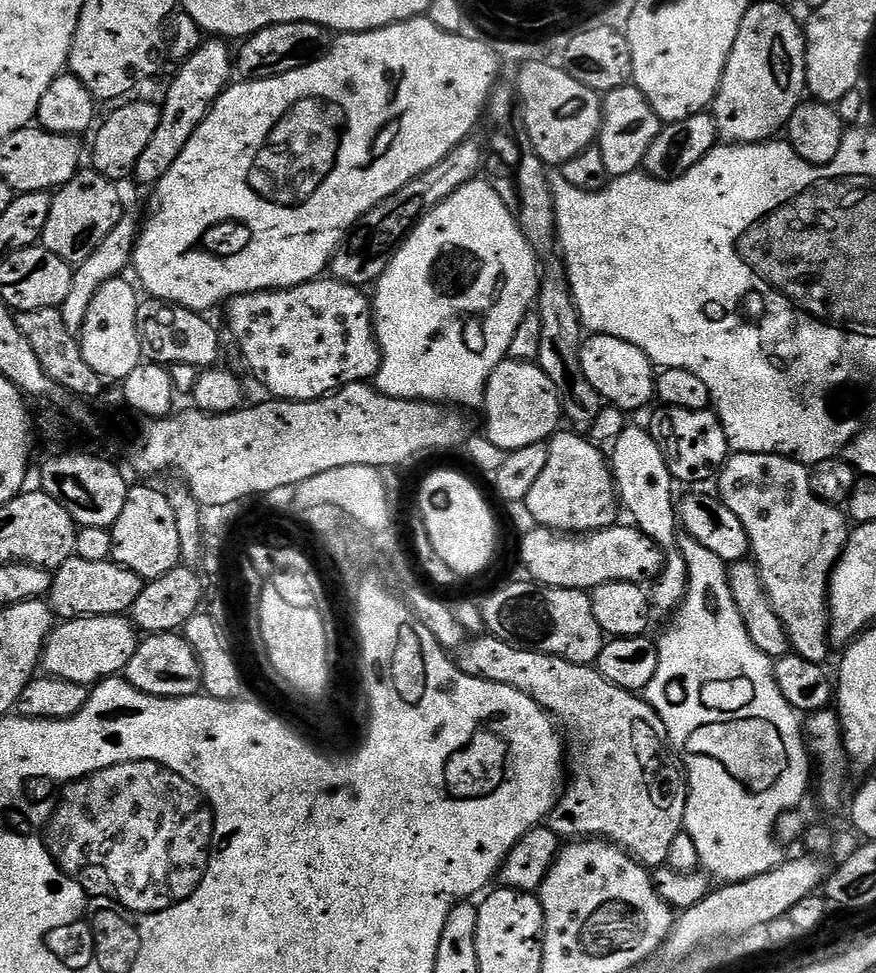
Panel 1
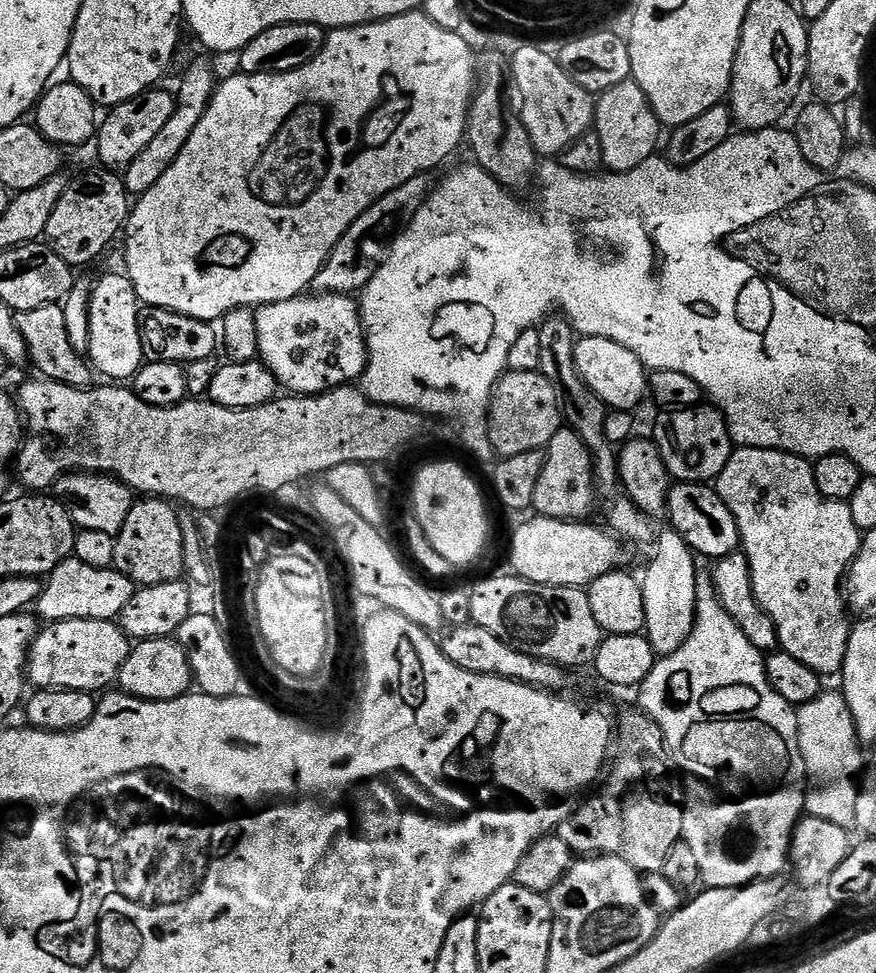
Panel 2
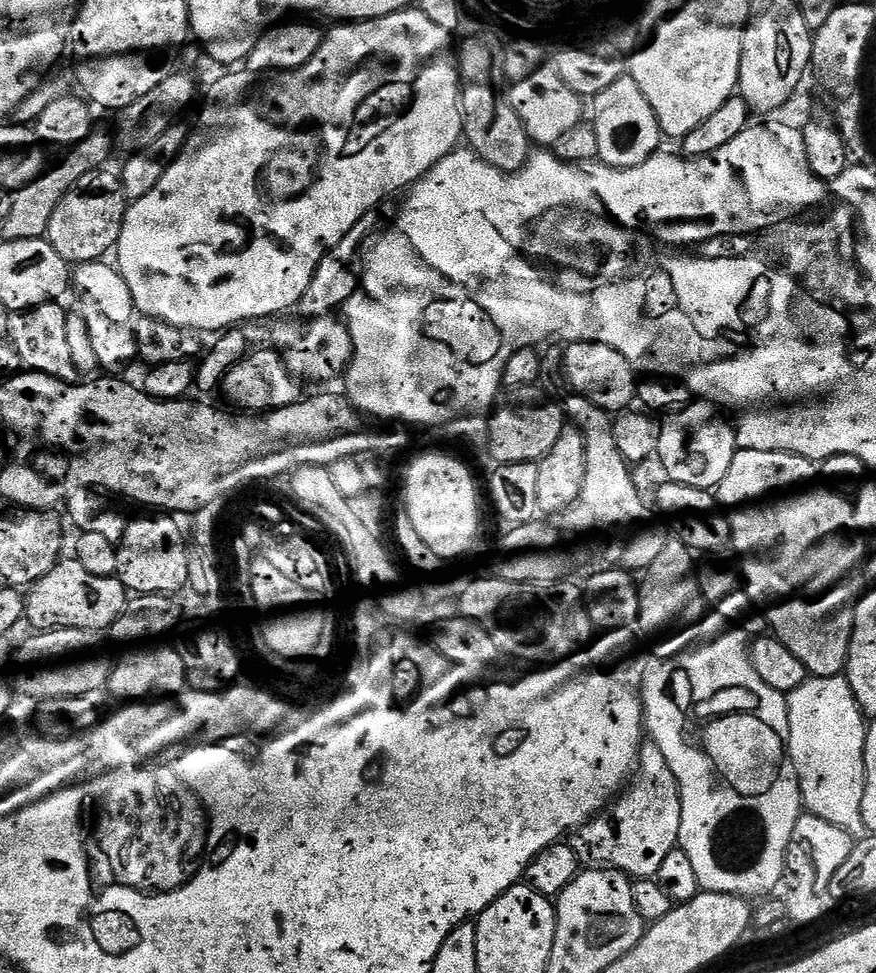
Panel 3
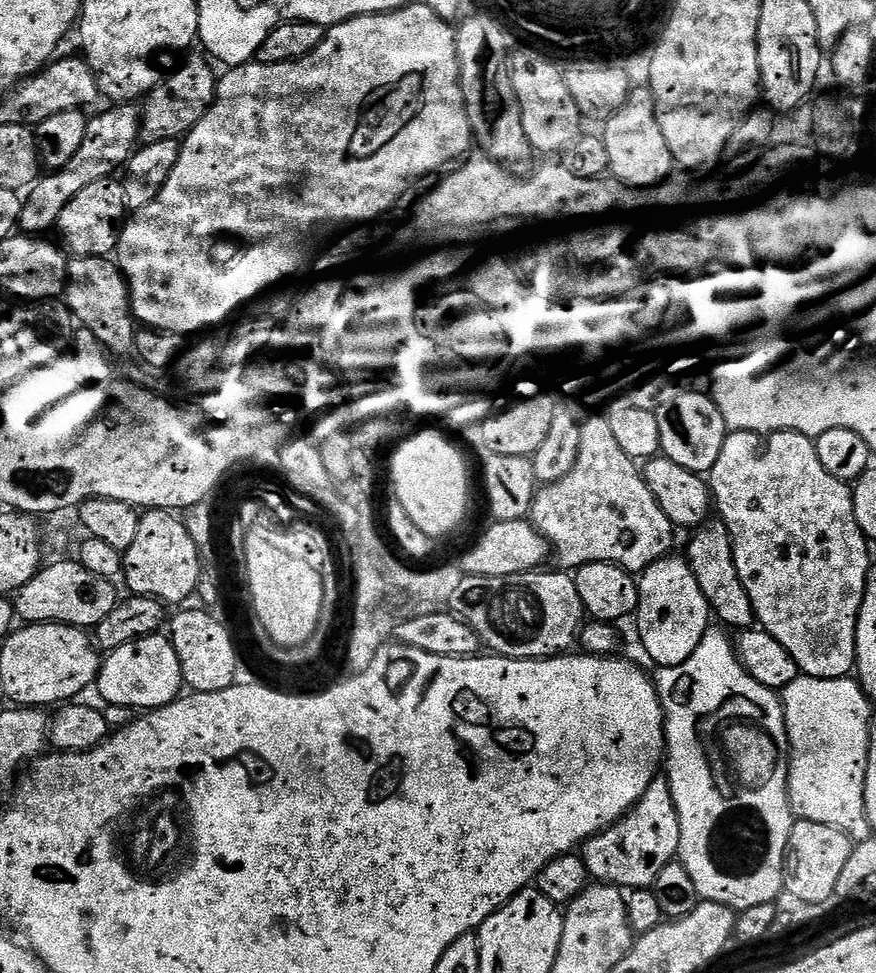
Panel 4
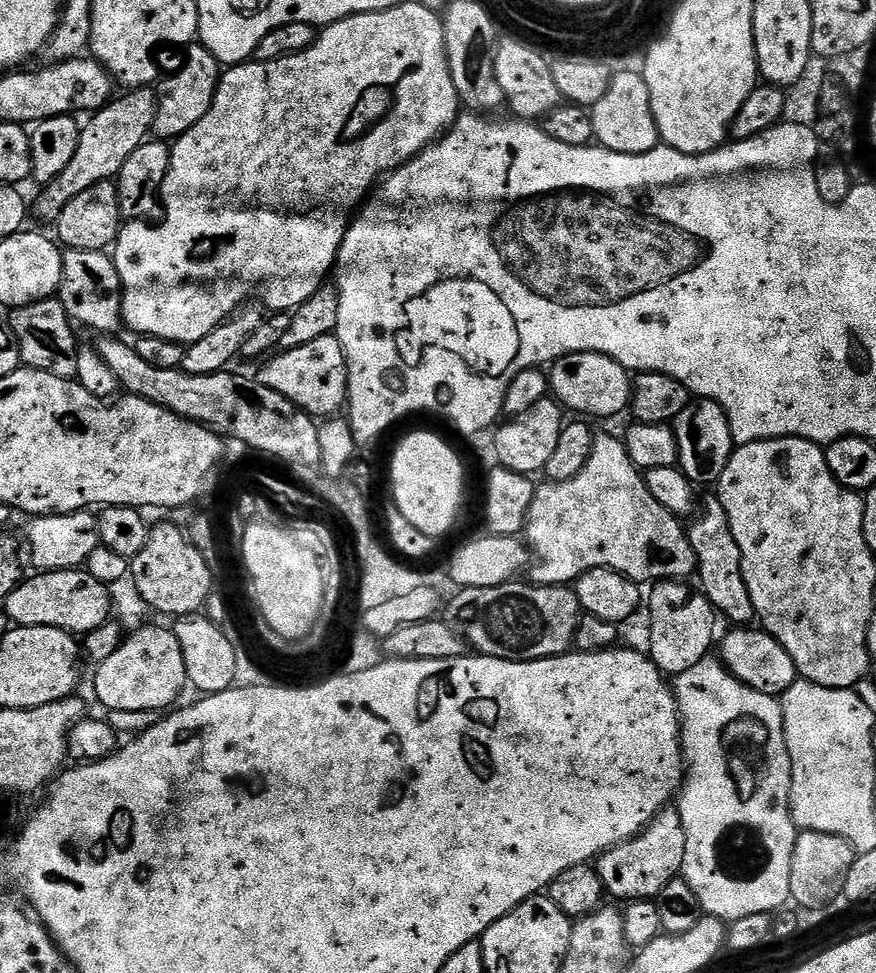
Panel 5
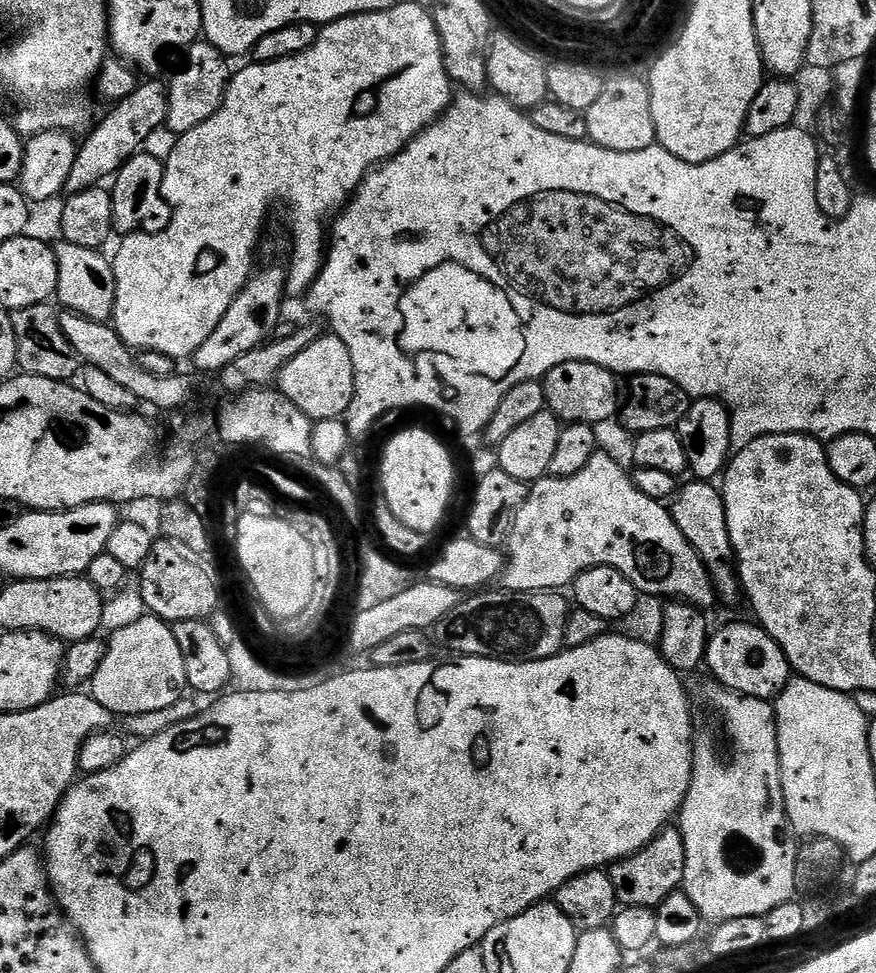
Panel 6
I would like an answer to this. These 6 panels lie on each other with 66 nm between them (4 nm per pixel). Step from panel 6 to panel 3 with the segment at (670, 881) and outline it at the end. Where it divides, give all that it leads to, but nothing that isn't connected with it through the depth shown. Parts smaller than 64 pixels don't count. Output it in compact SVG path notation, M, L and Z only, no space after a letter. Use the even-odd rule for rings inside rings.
M666 766L659 767L646 769L644 777L640 781L637 779L611 805L612 820L608 814L597 814L588 823L575 829L570 843L581 865L611 868L636 880L653 879L658 870L662 870L662 862L666 862L666 858L680 843L682 802L674 774Z

